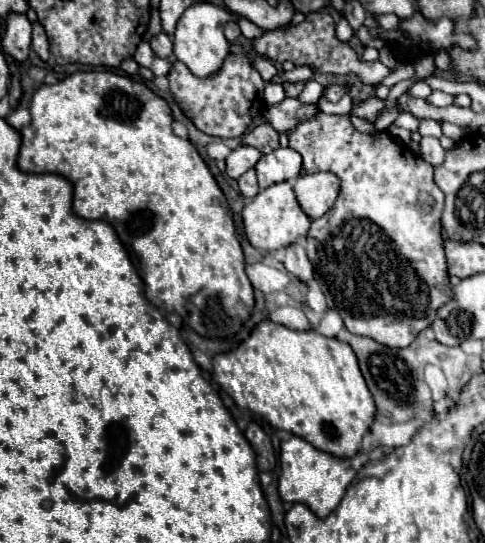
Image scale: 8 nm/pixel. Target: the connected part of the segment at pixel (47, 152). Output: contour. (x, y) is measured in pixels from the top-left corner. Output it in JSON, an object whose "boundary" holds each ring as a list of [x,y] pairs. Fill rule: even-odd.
{"boundary":[[[79,71],[79,73],[65,77],[63,81],[55,83],[55,85],[43,83],[31,99],[29,113],[31,113],[31,123],[19,131],[21,133],[21,149],[19,149],[19,157],[17,157],[17,167],[25,173],[57,173],[57,175],[63,175],[69,183],[73,183],[73,213],[83,219],[101,219],[101,221],[107,221],[113,225],[121,243],[131,251],[131,257],[137,263],[137,271],[139,271],[141,279],[145,281],[147,299],[159,311],[177,313],[193,331],[197,331],[203,337],[231,337],[231,335],[235,335],[241,329],[243,321],[251,315],[253,303],[255,303],[253,287],[245,275],[243,251],[235,237],[235,225],[233,225],[229,205],[227,205],[219,185],[215,183],[209,167],[205,165],[205,161],[201,159],[201,155],[197,153],[195,145],[189,139],[177,137],[173,133],[173,129],[171,129],[173,117],[171,117],[169,105],[161,97],[157,97],[149,87],[141,85],[139,81],[135,81],[131,77],[117,75],[111,71]]]}

